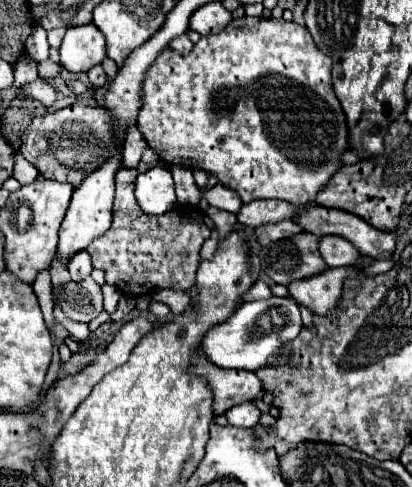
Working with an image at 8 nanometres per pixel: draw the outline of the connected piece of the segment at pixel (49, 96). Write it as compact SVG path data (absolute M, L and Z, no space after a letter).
M37 79L33 83L21 85L21 95L29 95L29 97L41 101L45 107L53 107L53 103L57 99L57 91L53 89L53 85L49 85L43 79Z

